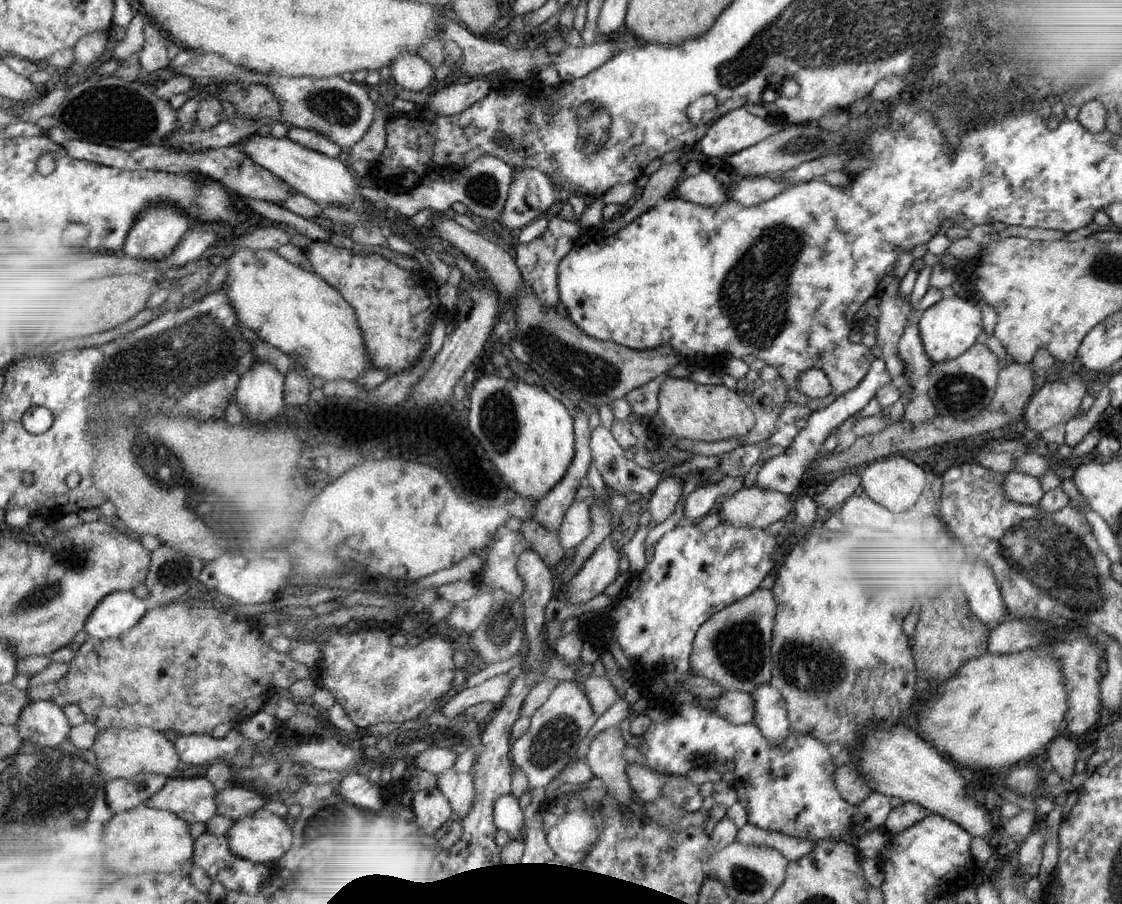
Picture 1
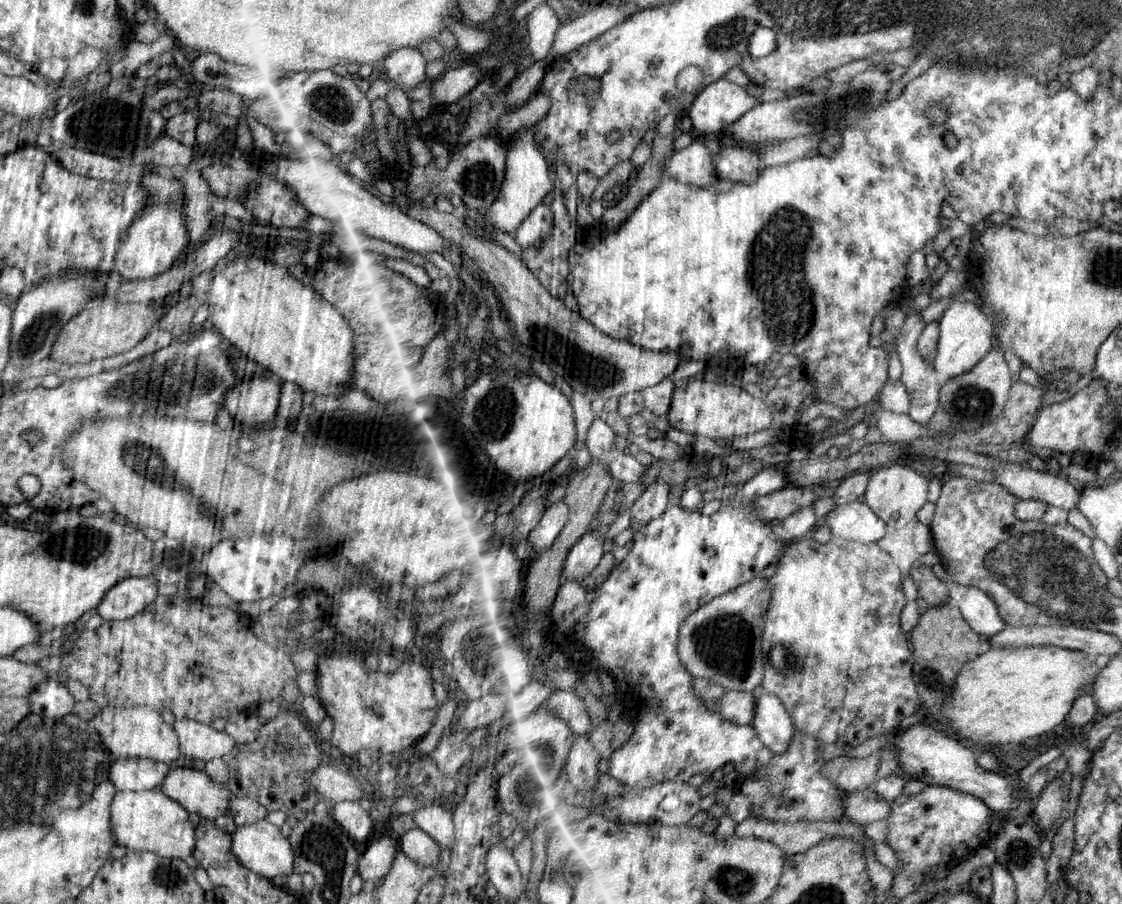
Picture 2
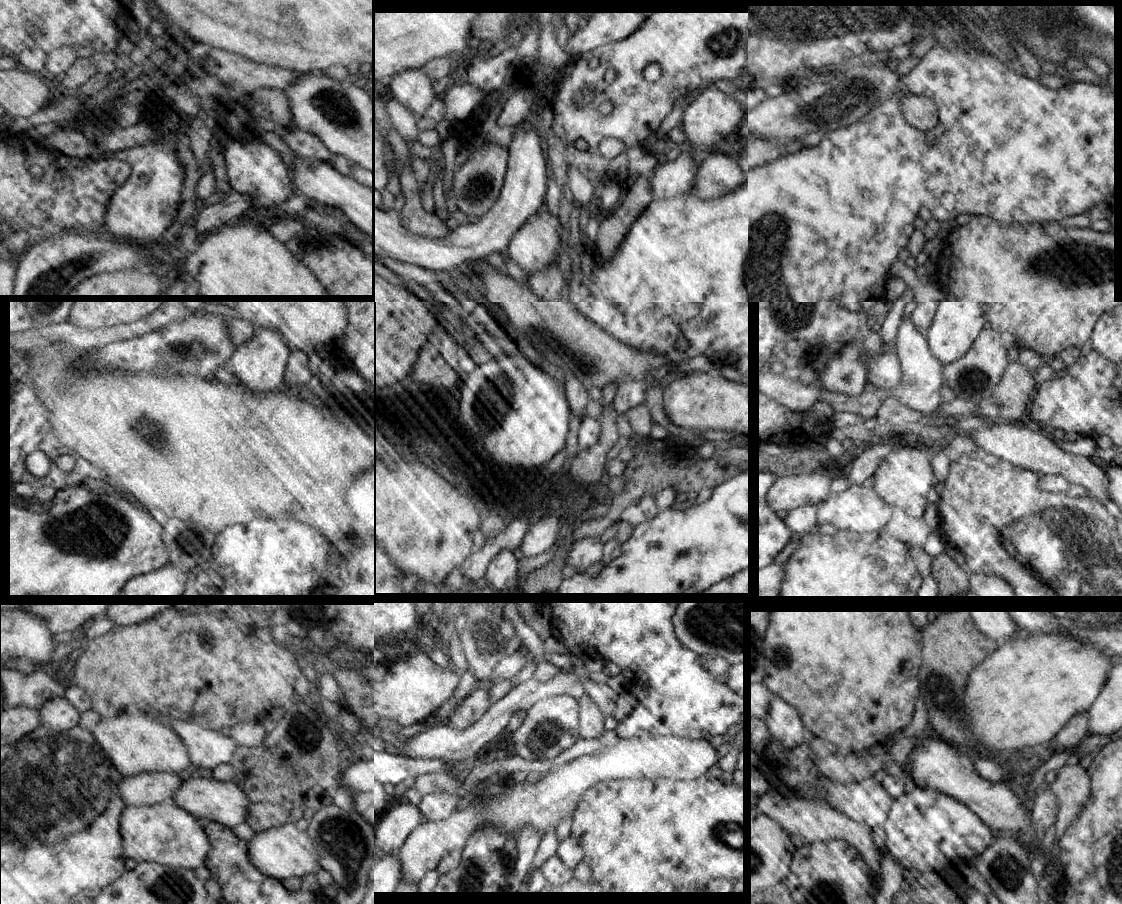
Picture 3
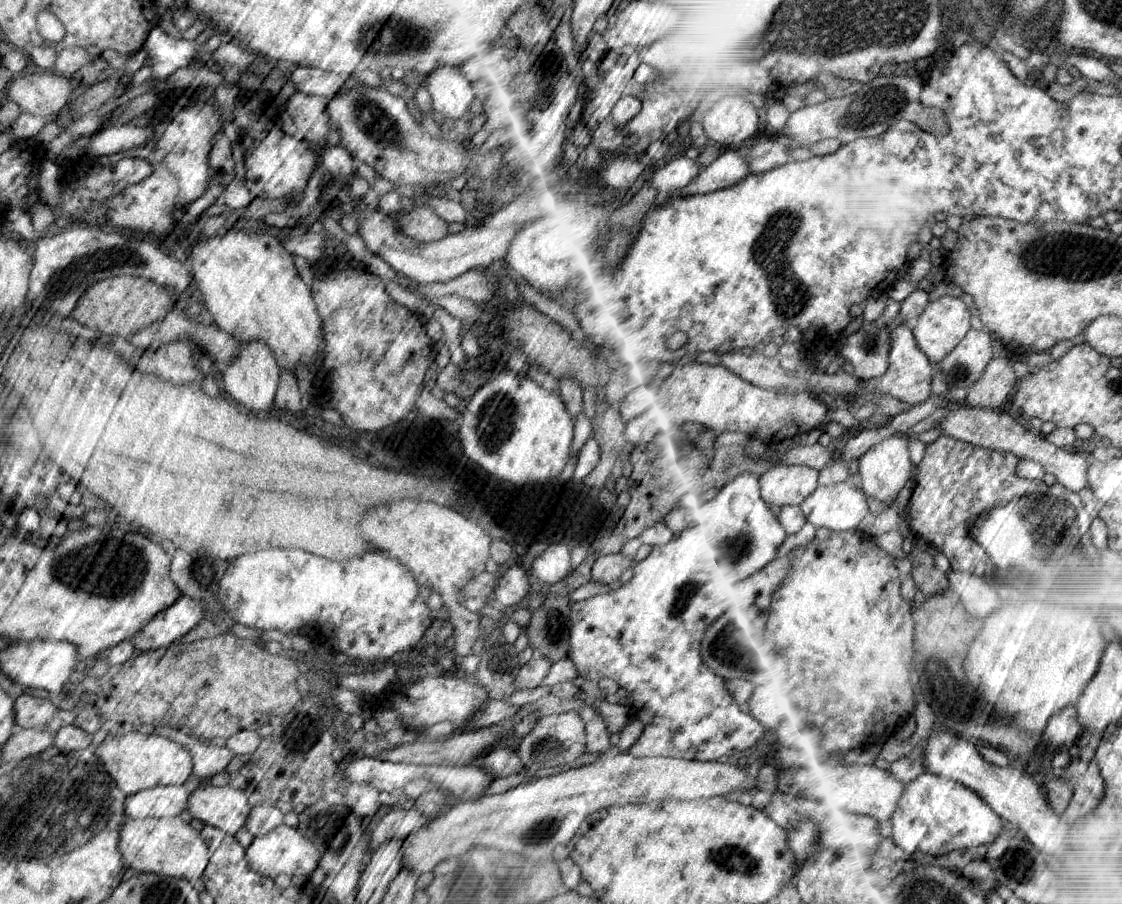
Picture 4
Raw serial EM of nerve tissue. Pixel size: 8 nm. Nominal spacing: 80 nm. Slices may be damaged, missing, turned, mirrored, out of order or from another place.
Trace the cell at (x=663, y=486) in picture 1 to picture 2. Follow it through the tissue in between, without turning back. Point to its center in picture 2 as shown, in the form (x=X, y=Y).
(x=654, y=501)

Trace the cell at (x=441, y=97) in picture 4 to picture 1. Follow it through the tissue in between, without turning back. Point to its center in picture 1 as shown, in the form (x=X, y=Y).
(x=410, y=72)

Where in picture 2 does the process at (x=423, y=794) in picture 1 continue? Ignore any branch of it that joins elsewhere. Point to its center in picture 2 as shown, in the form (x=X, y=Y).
(x=418, y=844)

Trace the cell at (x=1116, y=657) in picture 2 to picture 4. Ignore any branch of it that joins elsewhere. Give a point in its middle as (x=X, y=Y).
(x=1120, y=679)

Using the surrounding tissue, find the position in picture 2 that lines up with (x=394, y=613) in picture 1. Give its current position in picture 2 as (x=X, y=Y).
(x=372, y=622)

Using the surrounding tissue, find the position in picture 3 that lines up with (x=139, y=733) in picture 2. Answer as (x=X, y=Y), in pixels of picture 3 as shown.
(x=143, y=746)

